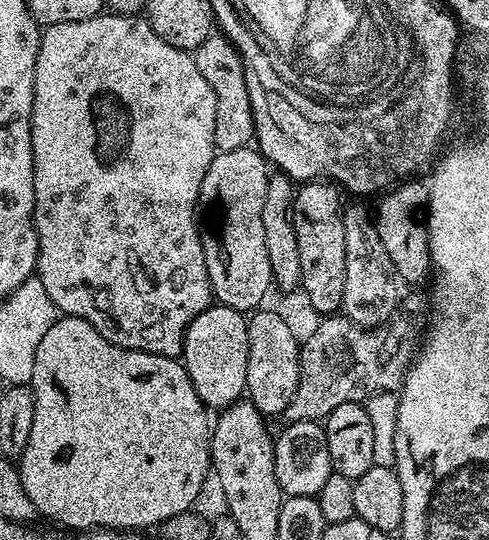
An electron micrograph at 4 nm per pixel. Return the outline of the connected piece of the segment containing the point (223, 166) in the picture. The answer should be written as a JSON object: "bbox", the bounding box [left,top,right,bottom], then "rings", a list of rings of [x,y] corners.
{"bbox":[199,147,274,314],"rings":[[[256,147],[240,148],[239,150],[227,150],[226,152],[217,152],[214,155],[211,166],[207,166],[207,174],[203,178],[203,186],[201,187],[201,199],[199,201],[199,220],[203,225],[201,228],[201,241],[203,242],[203,254],[207,258],[207,274],[209,281],[213,287],[213,295],[216,303],[234,308],[237,312],[246,314],[252,313],[254,310],[260,309],[261,304],[268,294],[269,288],[274,287],[273,271],[271,270],[271,258],[267,258],[267,238],[263,238],[263,198],[267,194],[267,182],[269,181],[269,172],[267,171],[267,161]]]}

